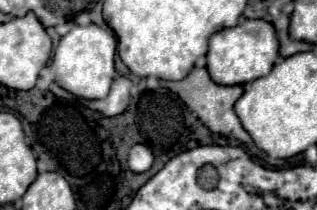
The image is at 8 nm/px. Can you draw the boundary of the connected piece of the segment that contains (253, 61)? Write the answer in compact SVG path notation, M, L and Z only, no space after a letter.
M242 20L234 28L224 28L210 38L208 72L216 84L246 84L270 74L278 58L278 38L274 26L266 20Z

